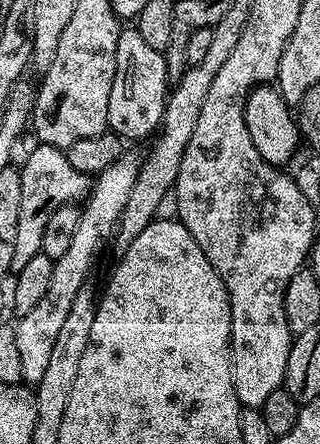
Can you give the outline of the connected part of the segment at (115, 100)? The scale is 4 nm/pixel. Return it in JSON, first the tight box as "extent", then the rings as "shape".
{"extent":[108,28,170,139],"shape":[[[134,28],[121,29],[114,68],[114,84],[110,88],[108,130],[122,139],[149,139],[160,129],[170,93],[168,62],[165,51],[150,48]]]}

